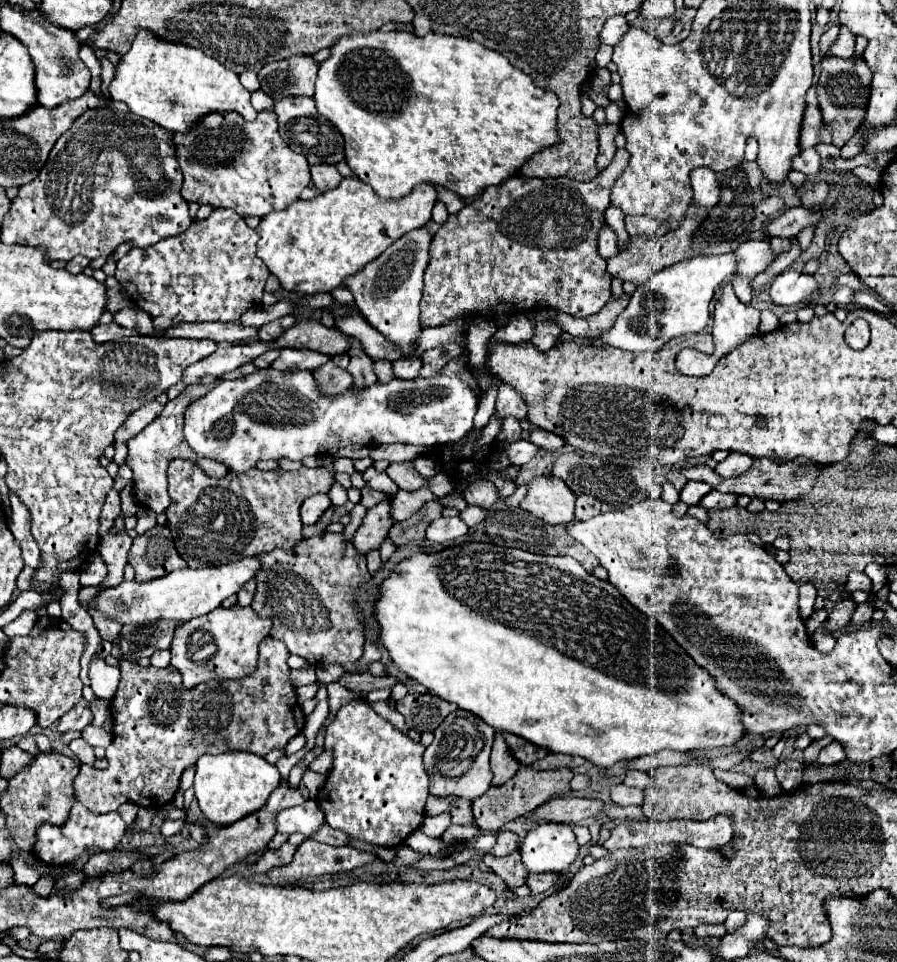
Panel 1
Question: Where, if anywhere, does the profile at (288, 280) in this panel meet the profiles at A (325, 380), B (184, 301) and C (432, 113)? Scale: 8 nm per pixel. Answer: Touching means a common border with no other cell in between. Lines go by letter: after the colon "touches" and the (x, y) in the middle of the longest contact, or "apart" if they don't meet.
A: apart
B: touches (257, 254)
C: touches (392, 197)

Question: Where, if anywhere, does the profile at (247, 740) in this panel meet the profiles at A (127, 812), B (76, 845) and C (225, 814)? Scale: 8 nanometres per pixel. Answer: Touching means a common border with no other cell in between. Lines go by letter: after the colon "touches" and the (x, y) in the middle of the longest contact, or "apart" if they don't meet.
A: touches (129, 801)
B: touches (91, 810)
C: touches (231, 749)

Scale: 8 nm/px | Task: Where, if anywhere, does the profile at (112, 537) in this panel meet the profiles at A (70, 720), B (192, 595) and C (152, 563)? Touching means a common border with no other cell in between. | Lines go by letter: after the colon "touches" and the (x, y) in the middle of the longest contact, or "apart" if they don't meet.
A: apart
B: touches (112, 585)
C: touches (129, 550)

